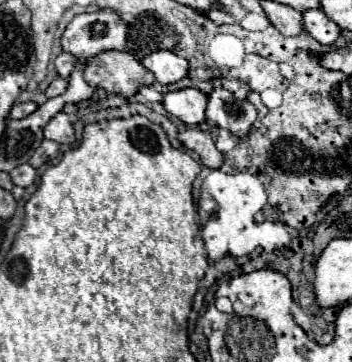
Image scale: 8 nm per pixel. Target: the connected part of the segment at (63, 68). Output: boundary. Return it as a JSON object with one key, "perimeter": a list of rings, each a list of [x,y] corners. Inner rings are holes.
{"perimeter":[[[61,53],[61,55],[57,55],[57,59],[55,59],[55,71],[57,71],[59,77],[63,77],[63,79],[69,77],[69,73],[73,71],[73,65],[75,65],[75,57],[69,55],[69,53]]]}

